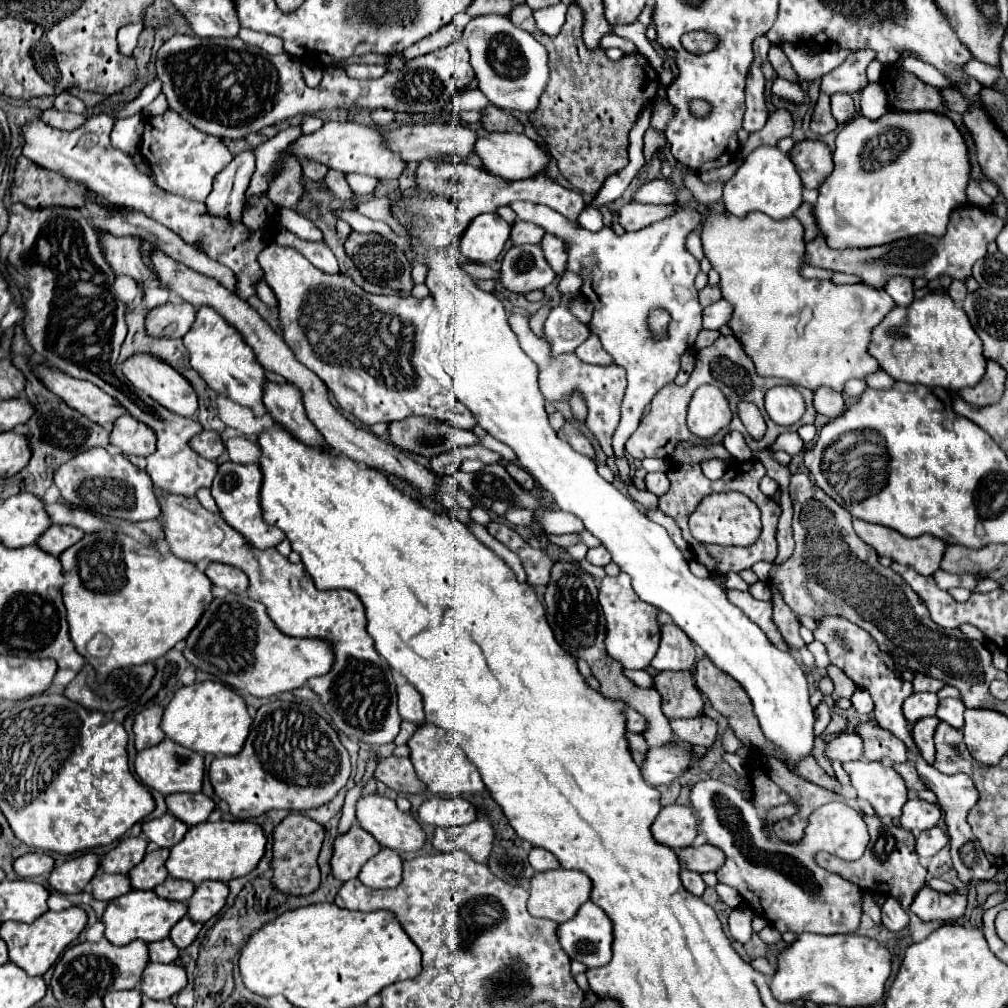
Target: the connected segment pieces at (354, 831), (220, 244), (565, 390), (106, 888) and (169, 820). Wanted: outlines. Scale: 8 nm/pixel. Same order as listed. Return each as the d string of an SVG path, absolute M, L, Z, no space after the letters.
M355 823L347 833L335 839L335 851L331 859L333 875L341 881L355 879L361 865L365 865L365 861L373 857L379 849L381 845L375 841L375 837L361 829L359 823Z
M93 115L73 131L53 129L41 121L29 123L23 127L25 137L23 155L29 157L31 161L37 161L37 165L49 171L57 171L59 175L71 181L83 183L103 199L109 199L111 203L133 207L145 213L147 217L155 219L157 223L165 225L167 229L177 233L185 243L197 245L199 249L203 249L205 255L229 267L237 277L237 295L241 299L249 299L251 295L255 295L255 285L263 281L263 271L259 269L257 255L269 243L267 229L251 231L249 227L245 227L243 221L231 221L227 217L215 215L211 217L205 203L189 201L157 187L157 183L151 177L139 173L135 161L127 153L111 145L109 139L111 125L113 119L109 115Z
M509 315L509 323L511 323L511 329L517 333L523 351L539 367L539 389L541 389L545 401L569 401L571 395L575 391L579 391L585 405L587 405L587 421L585 421L587 429L595 435L595 439L603 447L603 451L609 457L613 457L611 435L613 435L613 429L617 427L620 420L620 406L627 387L625 370L616 364L607 365L607 367L587 365L587 363L579 361L575 353L565 353L565 355L553 357L551 347L529 329L527 317Z
M99 871L93 881L93 897L103 901L113 901L115 897L121 897L131 891L131 879L129 875L115 875L115 873L103 873Z
M165 813L163 817L159 819L153 819L153 821L145 821L143 823L143 833L153 841L157 843L159 847L173 847L177 845L185 833L187 833L187 825L179 819L175 819L171 813Z

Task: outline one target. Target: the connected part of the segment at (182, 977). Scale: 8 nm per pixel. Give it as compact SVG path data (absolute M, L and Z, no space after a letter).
M149 963L143 971L141 993L161 1001L177 995L187 985L187 971L177 963Z

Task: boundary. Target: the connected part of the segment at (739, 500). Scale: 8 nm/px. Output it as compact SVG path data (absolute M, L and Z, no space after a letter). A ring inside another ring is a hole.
M736 491L707 495L689 517L691 535L701 543L747 547L757 541L761 528L761 513L757 505L747 496Z

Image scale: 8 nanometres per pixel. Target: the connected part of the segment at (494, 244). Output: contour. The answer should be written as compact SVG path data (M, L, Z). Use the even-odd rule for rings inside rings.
M483 213L469 223L459 239L459 249L473 263L491 263L499 257L509 231L511 225L497 213Z

